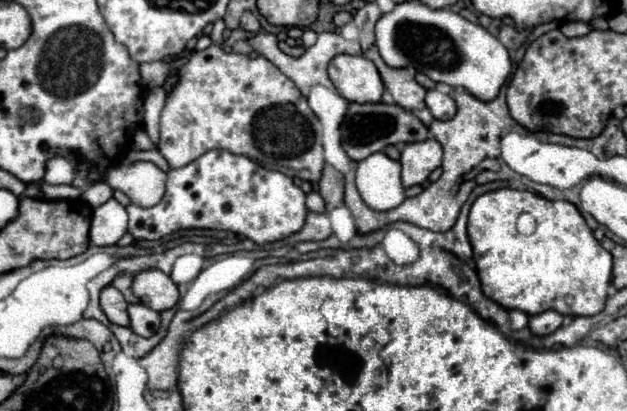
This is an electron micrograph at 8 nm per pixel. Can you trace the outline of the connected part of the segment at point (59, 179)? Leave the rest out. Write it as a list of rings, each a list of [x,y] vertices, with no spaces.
[[[56,156],[56,158],[48,160],[44,182],[52,184],[52,186],[72,184],[72,180],[74,180],[74,162],[72,160],[74,158],[64,158],[64,156]]]

